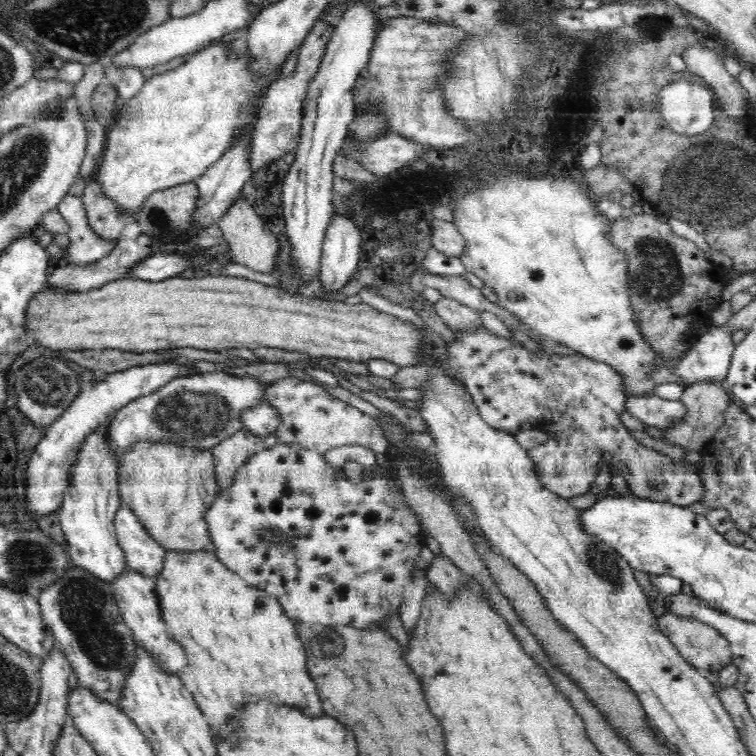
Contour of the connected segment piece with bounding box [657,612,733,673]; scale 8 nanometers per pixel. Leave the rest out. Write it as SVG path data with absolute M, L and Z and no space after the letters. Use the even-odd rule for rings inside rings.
M666 612L658 617L658 628L666 635L678 654L690 663L690 666L701 672L720 673L728 664L732 663L733 652L729 646L729 640L722 637L721 633L704 621L697 620L697 617L678 617L672 612Z

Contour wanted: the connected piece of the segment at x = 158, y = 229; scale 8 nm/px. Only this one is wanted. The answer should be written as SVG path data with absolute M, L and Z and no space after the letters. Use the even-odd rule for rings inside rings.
M194 181L177 184L172 188L166 188L150 193L143 201L142 208L137 212L136 218L142 235L152 237L154 241L162 243L162 249L158 252L165 253L168 244L188 244L201 232L193 225L196 202L199 192Z

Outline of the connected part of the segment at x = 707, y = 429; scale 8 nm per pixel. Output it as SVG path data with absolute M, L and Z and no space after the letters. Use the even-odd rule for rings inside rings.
M700 381L685 388L680 401L686 405L683 417L674 425L670 425L670 430L666 430L666 442L672 442L676 446L688 448L688 450L699 450L710 442L710 437L714 436L716 429L722 425L723 412L732 402L729 391L724 382Z

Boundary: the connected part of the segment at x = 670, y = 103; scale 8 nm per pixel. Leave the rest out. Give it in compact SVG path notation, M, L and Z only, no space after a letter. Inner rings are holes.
M674 81L662 87L659 108L665 123L682 135L706 132L714 122L713 103L707 89L690 81Z

